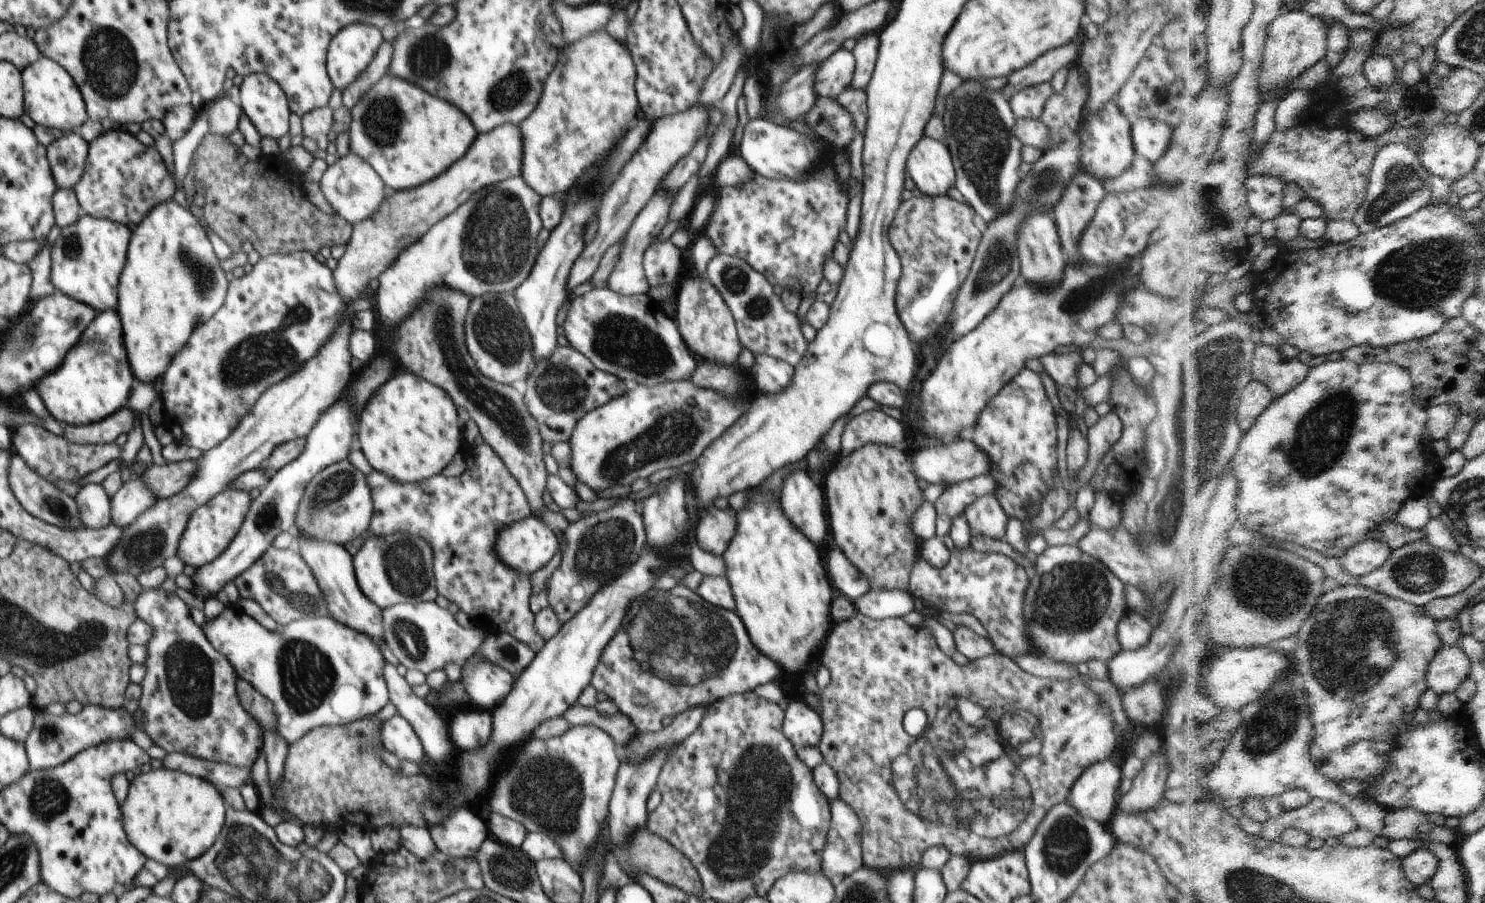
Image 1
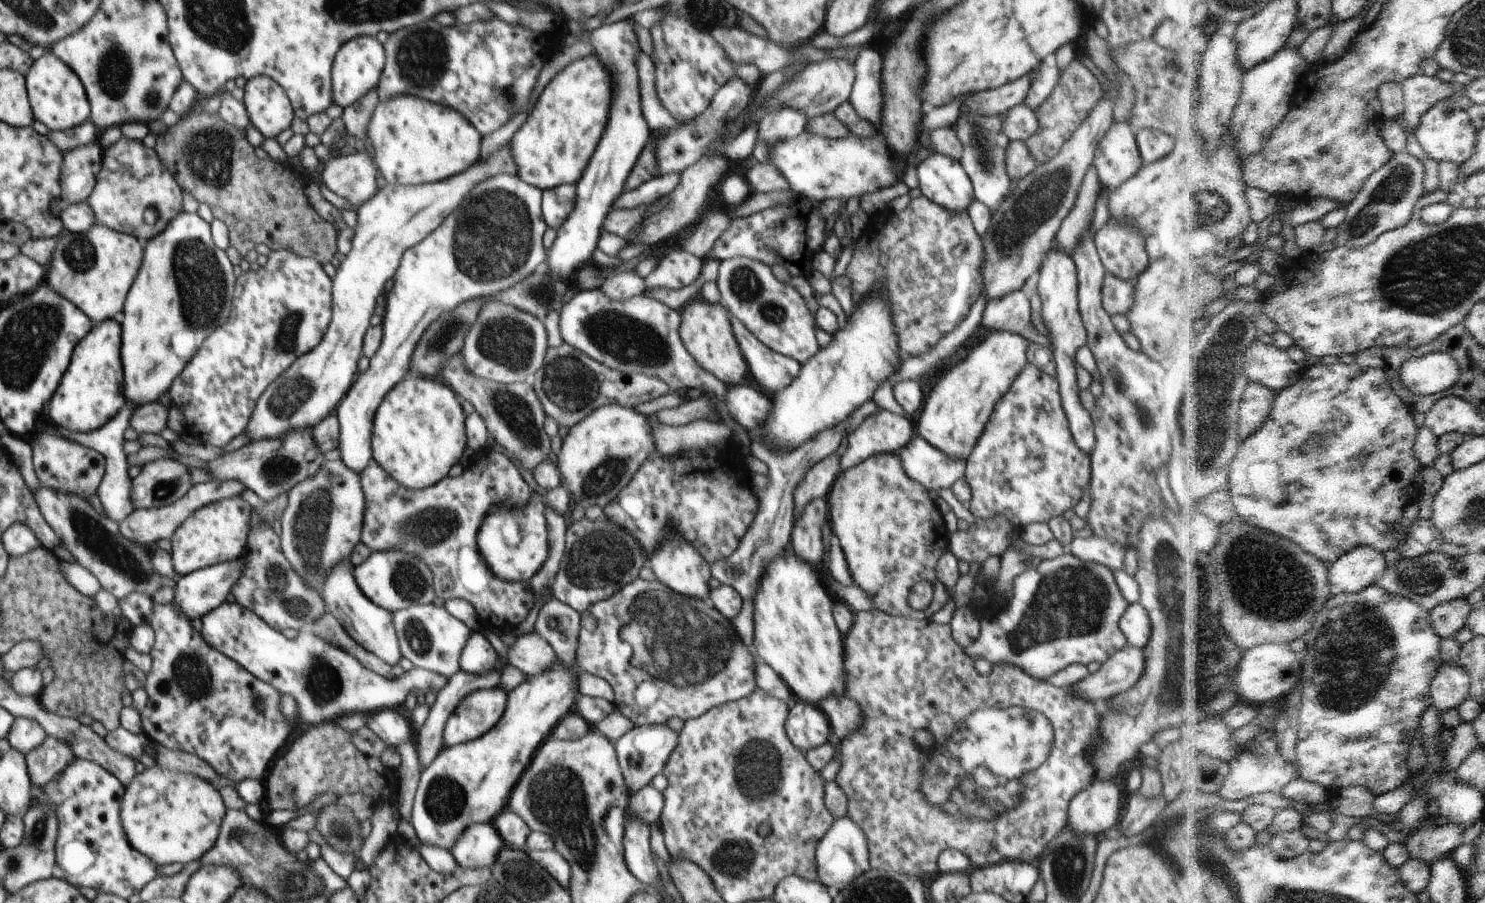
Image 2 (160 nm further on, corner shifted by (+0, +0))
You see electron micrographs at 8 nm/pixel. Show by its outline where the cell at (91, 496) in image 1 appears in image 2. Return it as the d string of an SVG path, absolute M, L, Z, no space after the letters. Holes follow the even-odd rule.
M127 402L125 406L120 408L120 411L116 414L115 418L112 418L105 426L102 426L92 433L72 433L71 431L58 428L58 426L52 423L52 427L58 429L59 433L64 438L79 443L84 447L96 450L99 454L104 456L104 459L106 460L105 467L107 470L104 474L102 483L98 488L97 495L107 512L107 515L104 516L115 520L118 523L121 523L125 518L128 518L134 510L136 510L131 499L133 480L131 480L128 475L128 469L130 467L127 464L127 455L123 450L125 443L124 433L129 427L129 418L132 417L135 410L136 407Z

